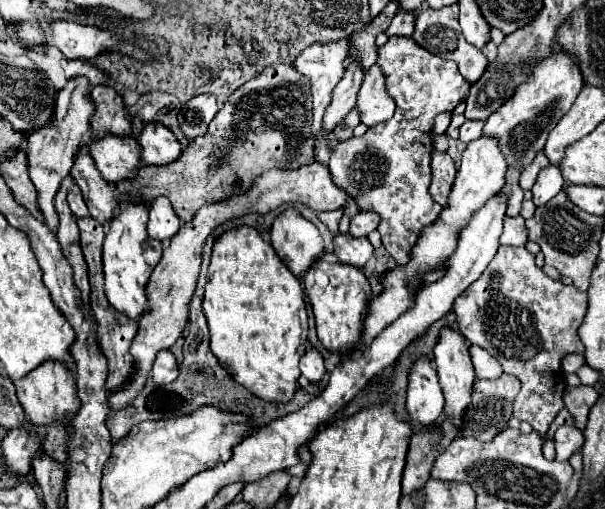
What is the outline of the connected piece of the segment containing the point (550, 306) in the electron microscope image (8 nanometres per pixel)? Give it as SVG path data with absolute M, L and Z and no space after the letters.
M500 245L496 257L484 269L484 273L456 299L454 311L458 329L472 343L486 349L490 355L498 359L504 367L504 373L512 373L522 381L522 389L514 401L514 417L526 421L538 431L542 437L542 453L546 459L554 459L554 441L546 439L546 433L562 409L562 393L564 393L564 371L560 361L566 353L584 353L584 343L580 343L578 327L584 321L584 313L588 311L588 295L578 291L574 285L564 285L560 281L544 275L540 267L534 263L534 255L524 247L508 247Z

